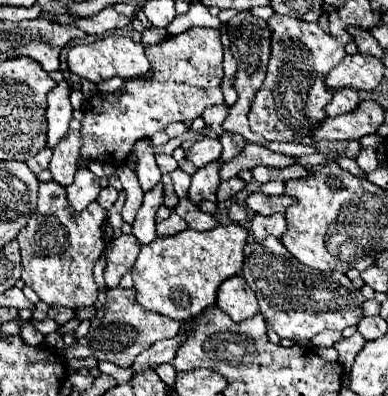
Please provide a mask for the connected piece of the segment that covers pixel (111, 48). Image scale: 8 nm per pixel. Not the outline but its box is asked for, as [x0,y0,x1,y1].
[67,35,149,83]

